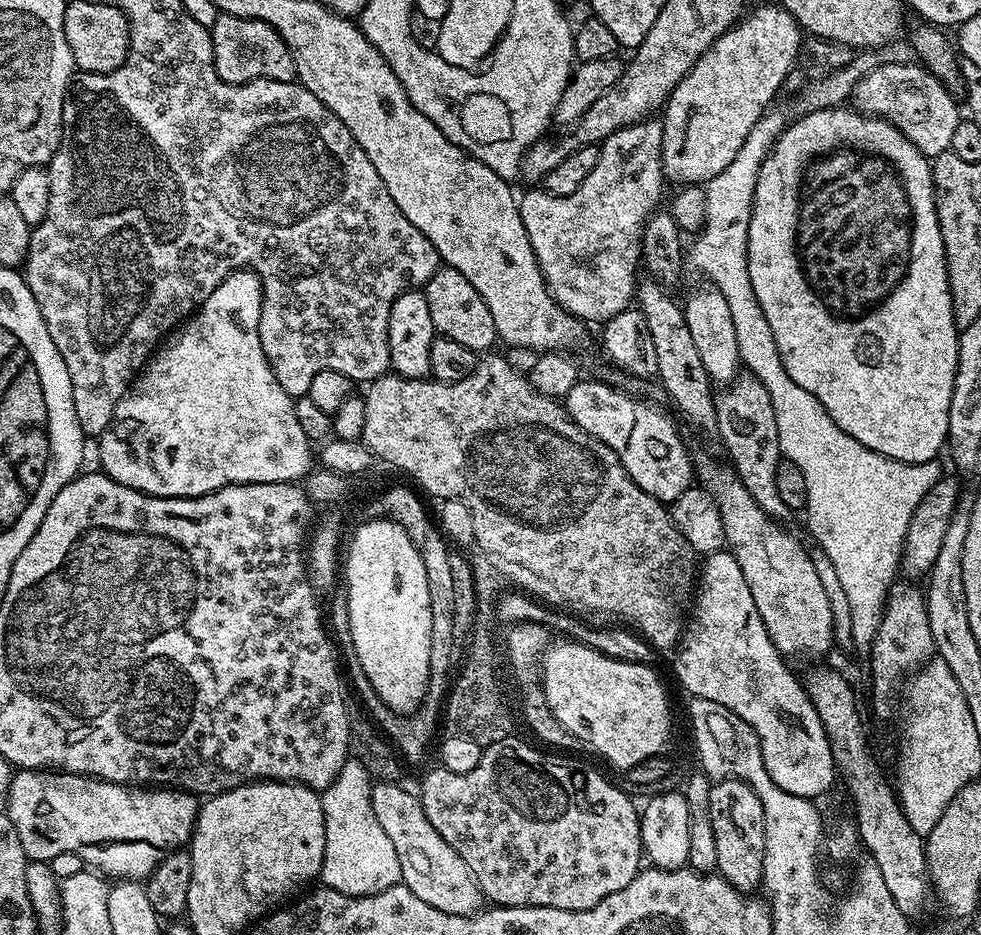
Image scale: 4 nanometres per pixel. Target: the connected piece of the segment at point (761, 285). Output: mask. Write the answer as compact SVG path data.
M852 106L814 110L793 120L760 163L748 227L748 269L750 286L754 286L766 322L770 322L786 374L790 374L802 390L810 390L810 394L822 402L826 414L834 418L838 427L846 430L850 438L858 438L858 442L870 450L902 462L921 464L941 455L939 452L945 447L950 426L950 394L954 394L960 332L954 322L946 254L936 213L936 188L932 185L932 166L929 157L923 156L914 142L906 139L888 120L869 116Z

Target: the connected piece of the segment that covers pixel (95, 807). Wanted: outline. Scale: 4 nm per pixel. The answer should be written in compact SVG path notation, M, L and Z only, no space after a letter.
M34 768L17 771L7 788L6 811L18 829L22 850L26 850L29 861L50 862L58 854L77 850L85 858L90 855L108 856L107 875L116 880L143 881L169 852L183 849L191 841L192 831L196 828L197 797L174 788L152 786L145 790L140 786L115 784L73 772Z

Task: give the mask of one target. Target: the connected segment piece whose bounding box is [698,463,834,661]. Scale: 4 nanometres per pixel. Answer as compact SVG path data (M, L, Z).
M727 463L724 464L704 464L698 468L698 484L699 487L705 488L714 498L714 502L720 508L722 514L722 524L724 526L724 539L726 541L727 551L734 554L734 558L738 562L738 566L742 566L742 575L746 578L746 586L750 586L750 595L754 598L754 606L758 606L758 614L762 614L762 622L766 626L766 630L770 634L770 638L774 642L774 646L780 651L780 655L785 658L796 660L816 660L819 656L827 654L831 648L834 648L833 639L833 622L831 614L830 598L827 597L826 588L822 586L822 581L815 569L813 553L808 553L790 533L784 529L785 525L779 520L775 520L773 516L768 516L766 510L762 510L762 506L758 506L758 502L750 496L750 490L746 490L746 486L742 486L742 482L736 477L735 471Z

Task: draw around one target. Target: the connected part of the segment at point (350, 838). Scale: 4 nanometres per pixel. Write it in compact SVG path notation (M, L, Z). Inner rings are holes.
M353 758L338 770L338 778L323 789L320 801L326 826L326 850L319 879L323 887L333 888L347 896L373 896L401 883L398 854L394 842L374 816L372 786L366 766Z

